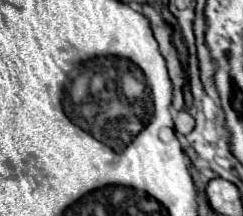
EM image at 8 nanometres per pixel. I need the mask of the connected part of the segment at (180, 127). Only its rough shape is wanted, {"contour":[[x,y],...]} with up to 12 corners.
{"contour":[[177,112],[175,130],[189,134],[195,118],[189,112]]}

